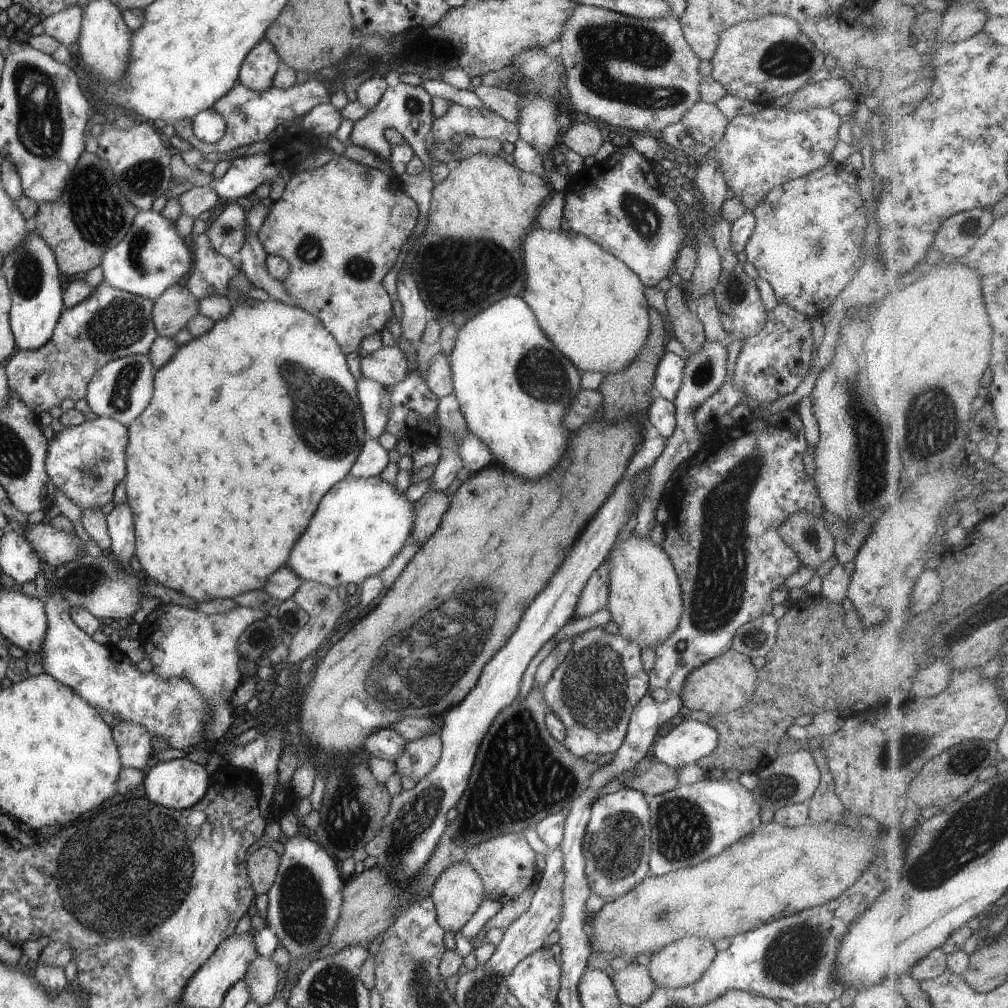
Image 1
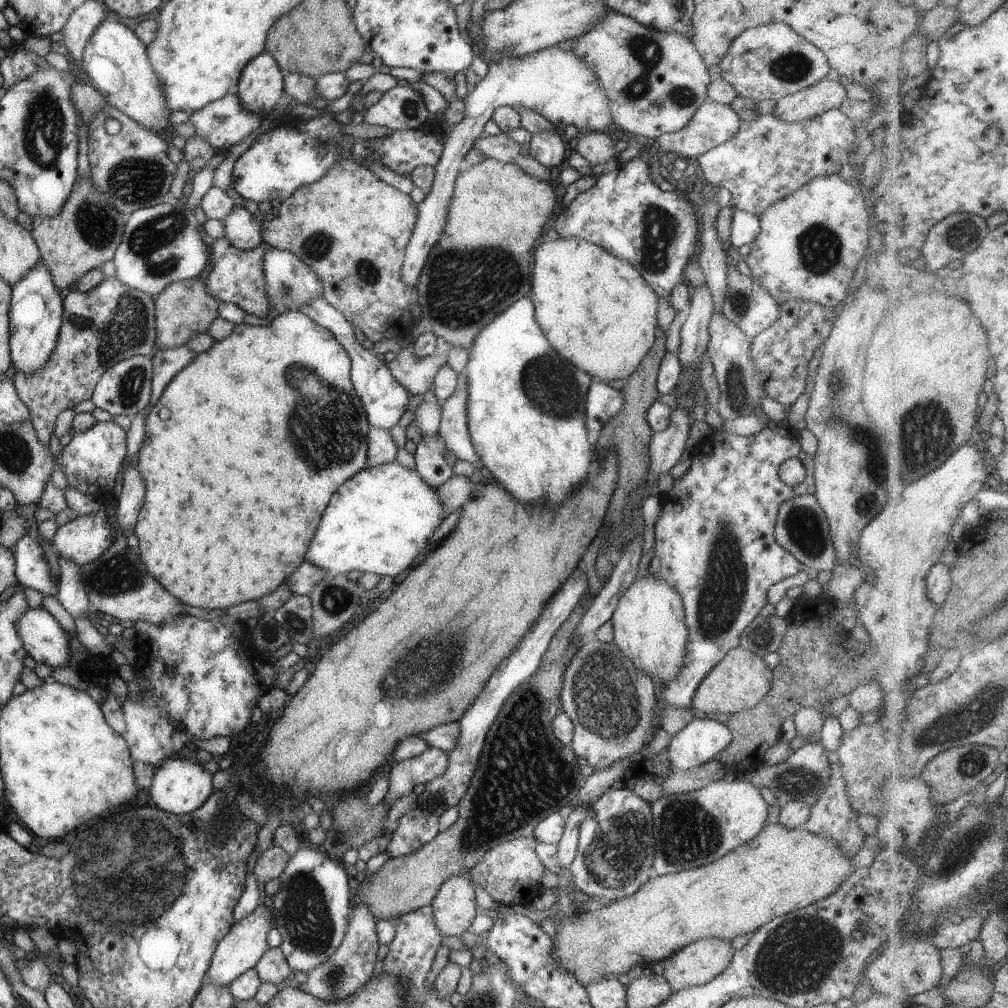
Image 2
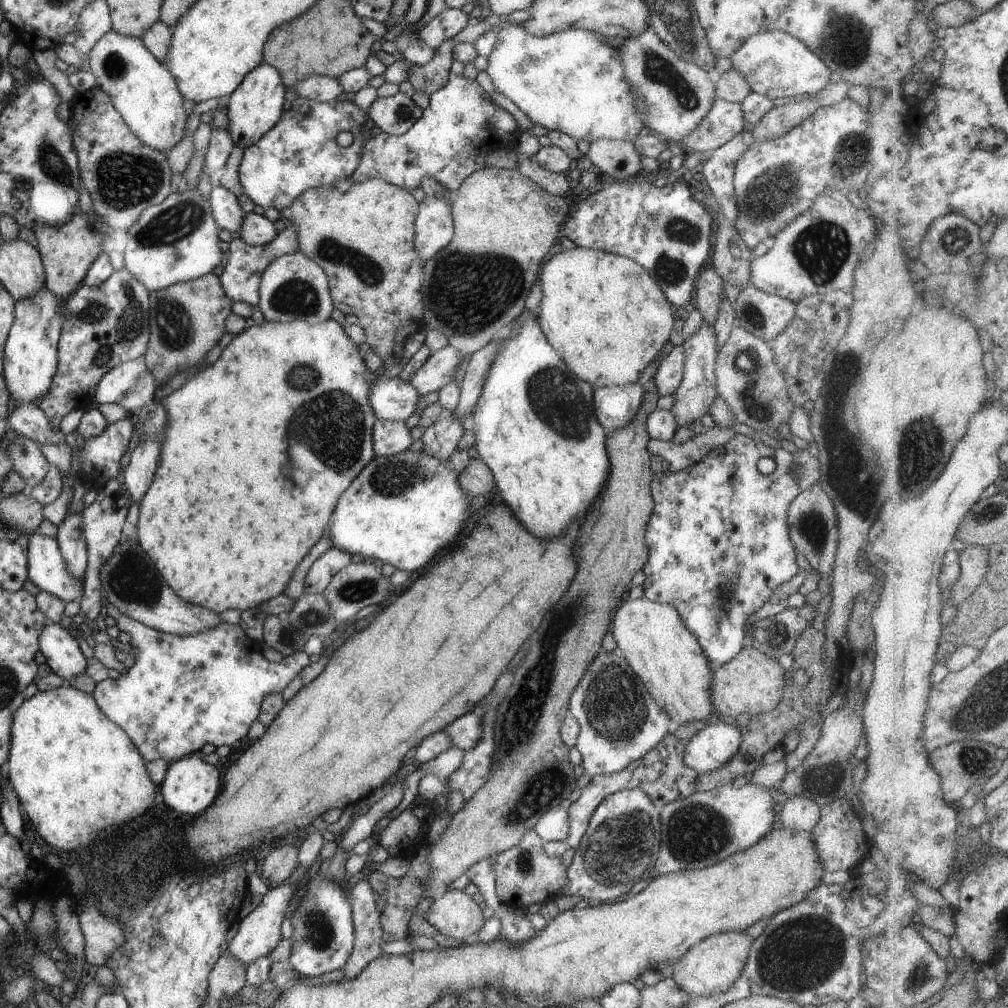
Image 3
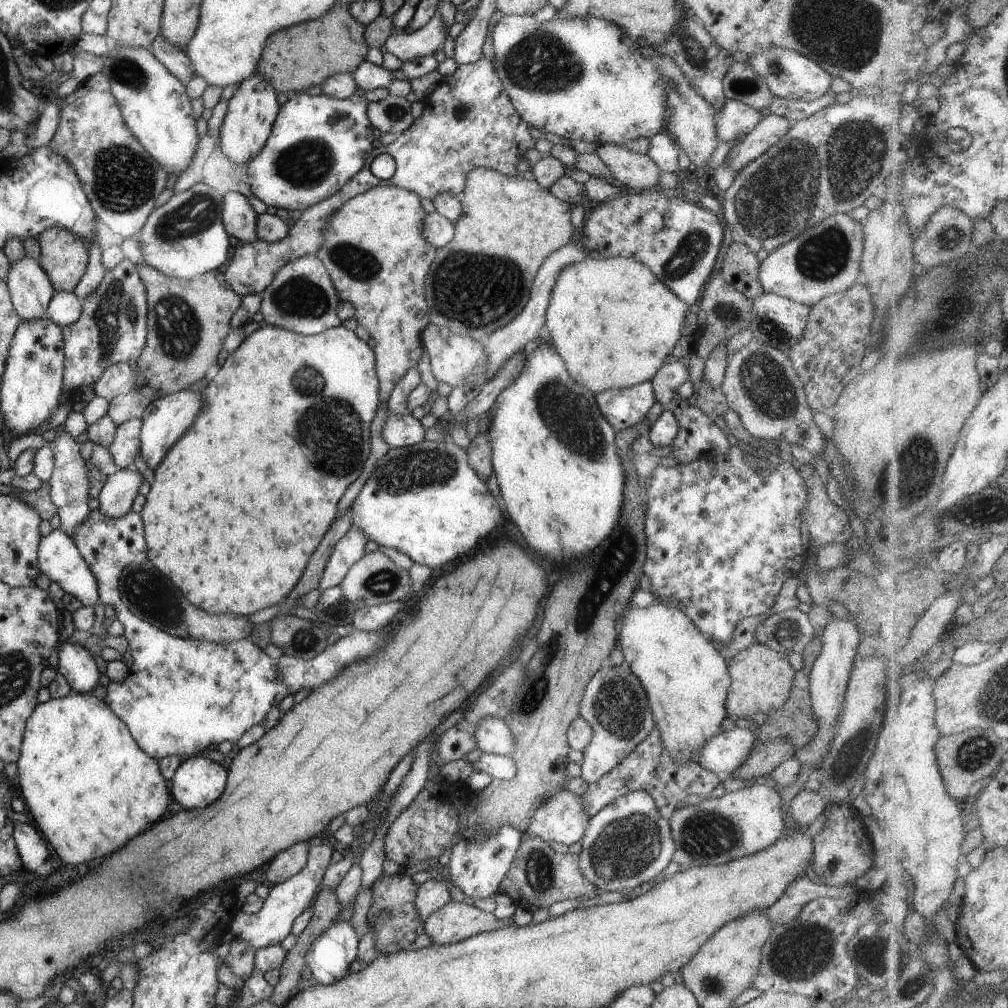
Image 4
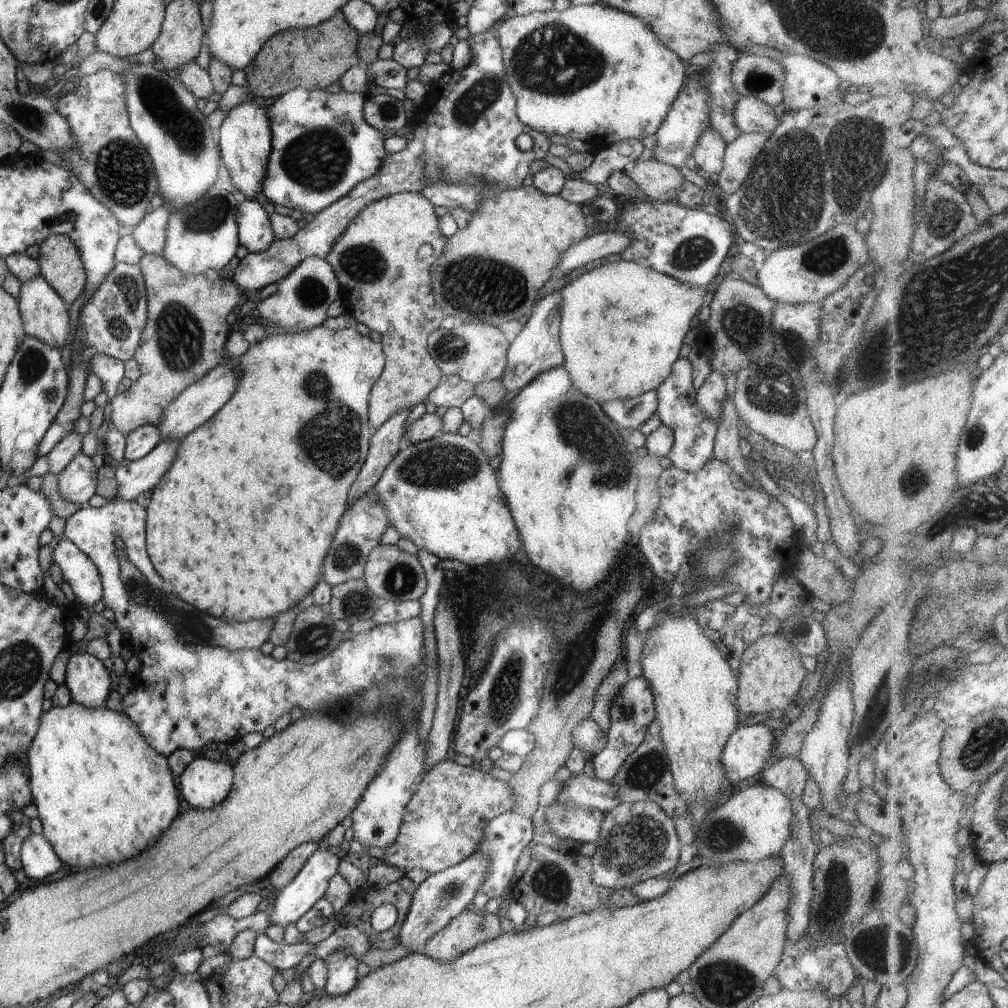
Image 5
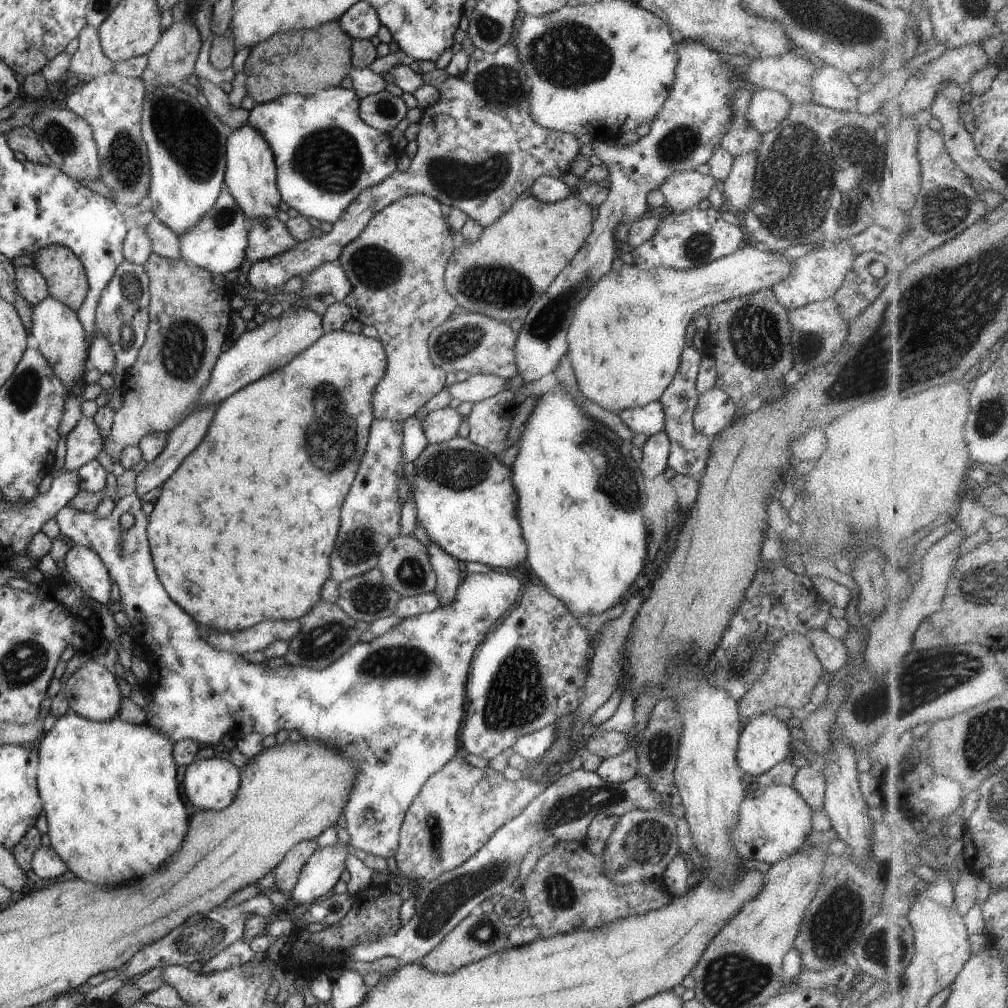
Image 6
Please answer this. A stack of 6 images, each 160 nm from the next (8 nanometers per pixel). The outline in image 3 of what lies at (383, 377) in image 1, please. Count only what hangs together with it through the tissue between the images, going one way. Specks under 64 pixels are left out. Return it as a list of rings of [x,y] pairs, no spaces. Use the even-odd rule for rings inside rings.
[[[447,344],[433,351],[407,381],[419,395],[438,391],[443,385],[453,381],[453,374],[464,357],[456,348]]]

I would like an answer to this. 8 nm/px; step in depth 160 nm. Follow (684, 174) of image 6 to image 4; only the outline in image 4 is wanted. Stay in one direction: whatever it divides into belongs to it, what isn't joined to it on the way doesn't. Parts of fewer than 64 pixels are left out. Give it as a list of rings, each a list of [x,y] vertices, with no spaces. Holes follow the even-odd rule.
[[[611,143],[598,145],[595,149],[617,184],[629,191],[658,188],[657,178],[661,171],[646,154],[632,153],[625,146]]]

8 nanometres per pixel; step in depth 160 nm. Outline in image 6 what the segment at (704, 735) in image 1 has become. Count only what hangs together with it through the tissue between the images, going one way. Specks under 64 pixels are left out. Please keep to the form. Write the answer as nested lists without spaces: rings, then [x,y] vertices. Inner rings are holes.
[[[761,713],[743,726],[736,761],[745,774],[757,776],[785,760],[791,747],[789,729],[779,718]]]

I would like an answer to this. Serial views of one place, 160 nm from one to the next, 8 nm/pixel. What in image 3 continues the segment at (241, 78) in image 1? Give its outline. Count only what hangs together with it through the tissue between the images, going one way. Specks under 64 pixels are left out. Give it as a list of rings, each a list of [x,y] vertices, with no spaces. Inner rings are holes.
[[[261,62],[250,70],[239,83],[239,86],[229,95],[226,106],[228,125],[226,131],[232,143],[244,149],[257,142],[279,120],[283,112],[283,94],[285,86],[279,73],[267,63]]]

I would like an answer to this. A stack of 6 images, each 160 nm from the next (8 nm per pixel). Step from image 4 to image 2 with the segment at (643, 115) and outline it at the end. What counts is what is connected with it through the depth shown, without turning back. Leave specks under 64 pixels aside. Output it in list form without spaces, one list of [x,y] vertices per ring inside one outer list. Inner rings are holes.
[[[552,44],[545,48],[539,49],[534,53],[527,53],[520,57],[502,56],[498,61],[488,64],[485,76],[474,86],[473,91],[463,98],[464,118],[453,126],[450,130],[439,160],[434,168],[434,179],[430,189],[424,193],[424,198],[416,204],[416,221],[412,226],[412,233],[405,247],[405,258],[403,266],[400,268],[401,280],[409,287],[415,284],[425,258],[441,236],[444,224],[446,223],[446,212],[453,194],[454,180],[464,167],[463,156],[472,148],[472,144],[481,136],[482,127],[490,119],[492,111],[498,106],[512,106],[514,109],[519,107],[521,111],[537,114],[547,119],[560,132],[565,126],[575,126],[582,133],[586,131],[607,132],[607,130],[616,129],[610,110],[608,109],[607,97],[603,94],[602,88],[596,79],[594,68],[581,60],[573,51],[563,48],[560,44]]]

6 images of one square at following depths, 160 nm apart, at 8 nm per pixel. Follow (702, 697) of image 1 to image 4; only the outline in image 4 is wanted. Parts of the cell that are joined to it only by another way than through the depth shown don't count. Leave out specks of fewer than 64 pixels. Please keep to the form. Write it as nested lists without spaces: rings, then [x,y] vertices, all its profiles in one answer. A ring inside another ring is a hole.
[[[757,642],[740,650],[728,660],[730,687],[724,702],[731,718],[748,718],[756,712],[768,714],[783,706],[792,685],[794,670],[783,653]]]

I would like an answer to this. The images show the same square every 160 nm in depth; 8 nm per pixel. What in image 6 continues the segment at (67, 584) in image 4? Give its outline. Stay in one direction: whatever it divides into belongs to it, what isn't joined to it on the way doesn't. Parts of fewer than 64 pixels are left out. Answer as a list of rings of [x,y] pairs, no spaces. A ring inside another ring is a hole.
[[[73,545],[64,554],[65,576],[81,590],[82,596],[89,596],[98,604],[111,603],[109,578],[105,565],[94,550],[83,545]]]

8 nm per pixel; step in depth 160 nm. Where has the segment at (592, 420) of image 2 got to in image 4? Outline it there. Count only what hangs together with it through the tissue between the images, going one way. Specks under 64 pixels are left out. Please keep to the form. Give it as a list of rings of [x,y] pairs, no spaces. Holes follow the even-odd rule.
[[[650,381],[628,389],[607,389],[594,395],[596,405],[616,432],[643,420],[647,410],[656,402]]]

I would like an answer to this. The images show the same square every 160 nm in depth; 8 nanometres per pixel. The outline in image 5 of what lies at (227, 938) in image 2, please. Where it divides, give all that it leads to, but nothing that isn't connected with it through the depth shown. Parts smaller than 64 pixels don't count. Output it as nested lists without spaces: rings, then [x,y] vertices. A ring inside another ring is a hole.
[[[318,848],[295,873],[295,876],[277,894],[271,896],[272,910],[269,912],[270,924],[281,925],[297,922],[297,919],[313,906],[313,903],[324,896],[328,880],[337,873],[337,865],[340,861],[340,854]]]

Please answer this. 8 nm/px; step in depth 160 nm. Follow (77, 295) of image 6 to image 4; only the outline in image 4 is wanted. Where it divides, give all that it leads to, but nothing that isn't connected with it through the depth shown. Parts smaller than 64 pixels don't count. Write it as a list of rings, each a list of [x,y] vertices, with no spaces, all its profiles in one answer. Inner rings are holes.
[[[51,227],[36,236],[40,253],[37,259],[40,267],[46,272],[55,291],[71,293],[87,264],[86,244],[68,230],[59,227]]]

